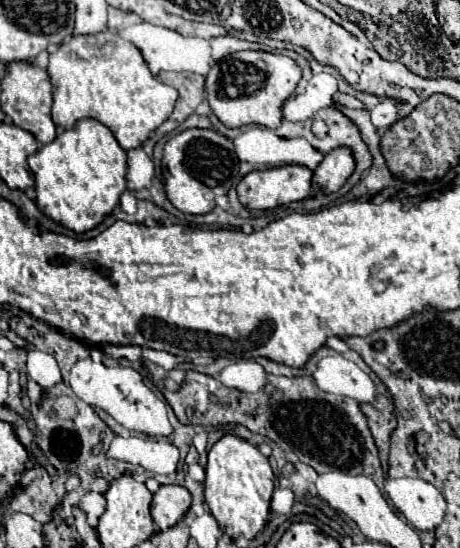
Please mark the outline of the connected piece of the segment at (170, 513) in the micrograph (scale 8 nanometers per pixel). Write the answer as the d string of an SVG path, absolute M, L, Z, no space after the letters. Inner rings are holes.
M160 485L160 489L154 493L150 513L152 513L154 523L164 531L176 525L184 517L190 503L192 503L192 495L186 487Z

